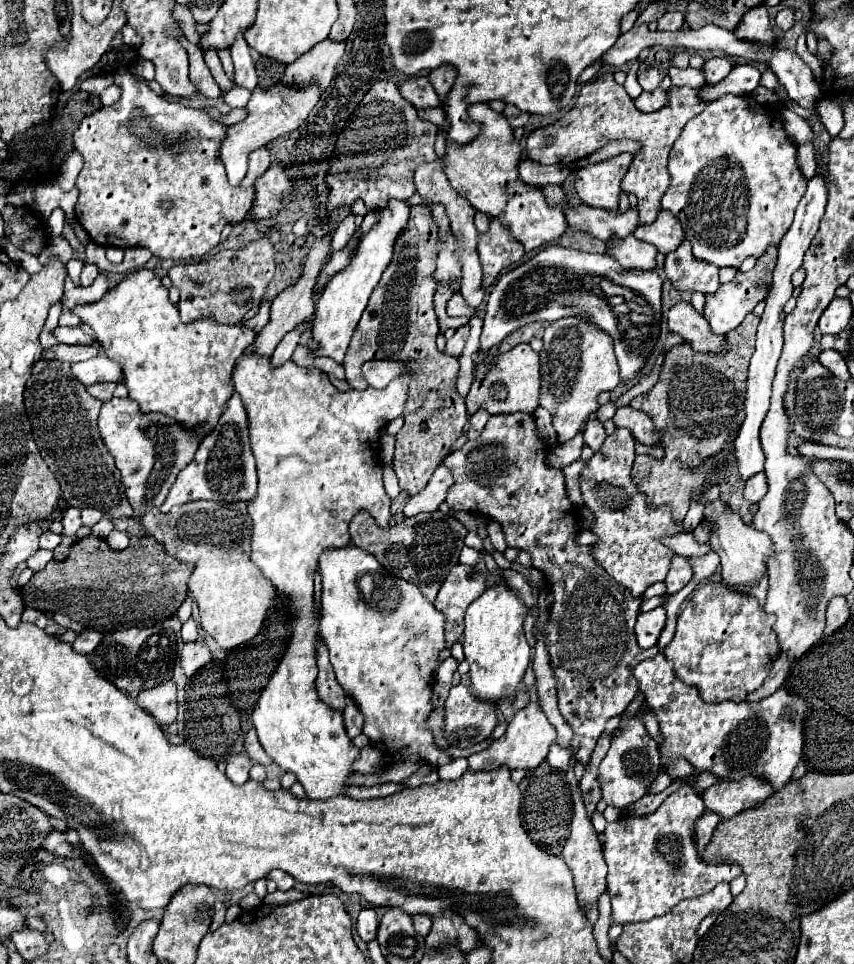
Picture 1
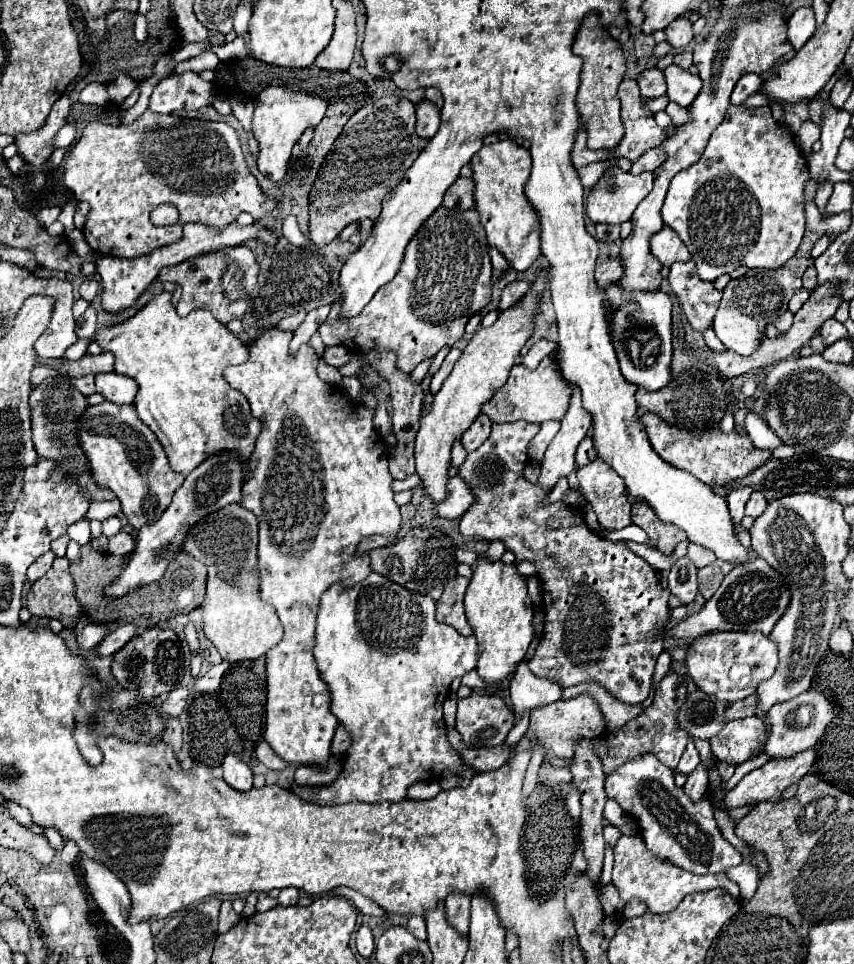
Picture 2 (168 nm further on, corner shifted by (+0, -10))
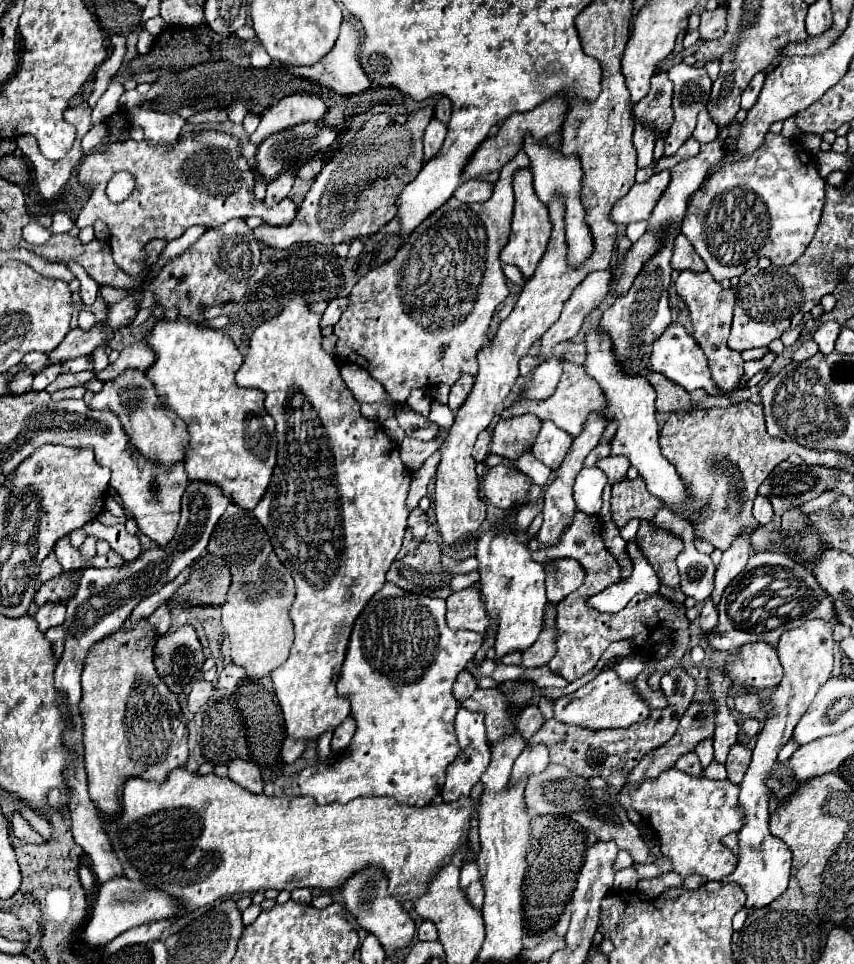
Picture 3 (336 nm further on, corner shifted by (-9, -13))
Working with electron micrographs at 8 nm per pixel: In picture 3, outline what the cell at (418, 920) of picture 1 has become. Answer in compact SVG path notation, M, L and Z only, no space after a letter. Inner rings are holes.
M425 920L425 922L419 926L417 936L419 936L419 940L437 940L435 924L433 924L433 922L429 922L429 920Z

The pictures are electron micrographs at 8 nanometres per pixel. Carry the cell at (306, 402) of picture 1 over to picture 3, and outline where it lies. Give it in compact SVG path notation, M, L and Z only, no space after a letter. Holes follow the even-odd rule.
M295 298L291 300L283 312L267 322L263 322L251 336L249 340L249 352L245 356L243 366L237 370L235 374L235 382L241 388L255 388L261 390L265 394L265 410L267 414L273 416L275 420L275 438L277 438L277 464L273 470L273 478L269 488L265 490L261 502L255 506L253 514L255 518L263 524L265 532L269 534L269 540L273 544L273 550L277 552L281 564L287 566L287 570L293 574L295 580L295 602L291 606L291 620L295 624L295 640L291 646L291 654L287 658L287 662L279 668L275 668L271 672L271 680L273 680L273 688L275 688L275 696L279 700L279 706L283 710L283 718L285 718L285 730L287 736L291 736L293 740L317 740L321 734L325 734L327 730L335 730L347 716L349 716L349 702L345 698L337 696L335 690L335 682L337 682L337 674L341 668L341 662L345 658L345 648L347 648L347 640L353 628L355 618L359 616L359 612L363 610L363 606L371 600L371 596L381 590L381 586L385 584L385 574L391 566L391 562L395 560L399 548L401 548L401 540L403 540L403 532L407 526L407 506L405 506L405 498L407 498L407 490L411 484L411 472L405 468L405 464L399 458L399 446L395 442L391 442L385 436L385 430L379 422L365 418L359 412L359 402L355 400L355 396L351 394L351 390L345 386L341 374L339 374L339 366L335 364L335 360L321 348L321 328L319 328L319 314L313 314L307 306L307 302L303 298Z

